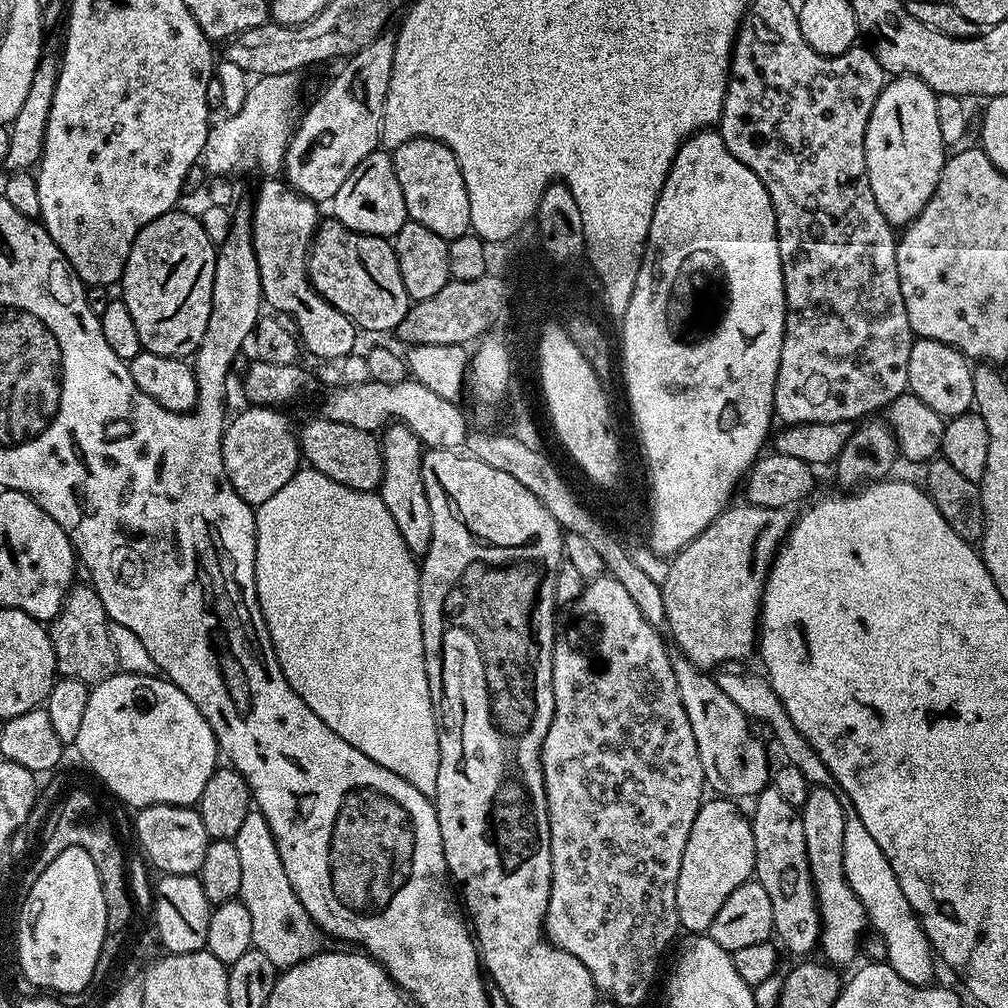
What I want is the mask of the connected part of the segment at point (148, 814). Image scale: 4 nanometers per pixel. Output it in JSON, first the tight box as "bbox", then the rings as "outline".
{"bbox":[136,804,209,876],"outline":[[[151,804],[139,809],[136,815],[136,840],[148,860],[157,868],[157,873],[170,876],[194,876],[202,866],[202,858],[206,858],[206,846],[209,837],[195,807],[186,804]]]}

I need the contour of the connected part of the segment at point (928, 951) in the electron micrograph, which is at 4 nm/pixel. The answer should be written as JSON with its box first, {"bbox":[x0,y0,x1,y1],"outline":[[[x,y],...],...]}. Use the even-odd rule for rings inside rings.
{"bbox":[842,814,934,984],"outline":[[[854,814],[846,818],[846,838],[842,838],[842,866],[846,874],[846,882],[850,882],[850,890],[862,902],[864,912],[868,915],[868,924],[884,939],[886,962],[906,982],[911,984],[933,983],[932,960],[934,949],[928,935],[920,925],[915,910],[906,902],[906,894],[902,894],[902,886],[898,886],[898,878],[894,878],[894,870],[878,842],[870,835],[870,830],[862,826],[862,822]]]}

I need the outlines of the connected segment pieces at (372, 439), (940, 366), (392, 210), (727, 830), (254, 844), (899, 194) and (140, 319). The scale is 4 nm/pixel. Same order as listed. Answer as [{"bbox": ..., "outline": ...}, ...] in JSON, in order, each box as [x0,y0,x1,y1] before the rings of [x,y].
[{"bbox":[297,416,384,492],"outline":[[[317,416],[301,429],[299,427],[297,440],[303,461],[319,473],[333,478],[342,485],[350,486],[351,489],[363,492],[375,491],[379,487],[384,467],[380,440],[375,433]]]},{"bbox":[907,339,973,418],"outline":[[[917,339],[910,350],[907,391],[922,402],[926,402],[926,406],[930,406],[930,410],[934,410],[939,416],[945,418],[962,416],[973,407],[972,370],[973,365],[968,357],[963,356],[958,350],[942,342]]]},{"bbox":[330,150,409,238],"outline":[[[384,150],[366,154],[366,158],[354,166],[350,178],[342,182],[338,194],[330,201],[330,208],[334,219],[350,230],[367,236],[395,238],[409,218],[406,202],[402,198],[402,186],[398,186],[398,174],[394,174],[391,155]]]},{"bbox":[676,798,756,934],"outline":[[[708,798],[701,804],[694,818],[694,826],[690,826],[690,838],[686,838],[686,850],[682,854],[682,870],[678,874],[676,901],[678,902],[678,918],[681,929],[688,934],[707,933],[710,922],[714,922],[718,910],[722,910],[722,902],[738,890],[747,880],[753,879],[756,871],[756,851],[754,850],[754,834],[752,821],[739,807],[728,798]]]},{"bbox":[233,808,326,970],"outline":[[[257,808],[249,810],[233,838],[241,858],[239,899],[250,913],[252,945],[265,954],[277,970],[292,968],[306,957],[325,951],[326,934],[313,922],[305,908],[297,901],[278,855],[277,843],[270,833],[269,823]]]},{"bbox":[864,76,946,230],"outline":[[[896,76],[878,94],[866,126],[864,149],[870,190],[874,190],[882,218],[896,230],[922,214],[922,206],[930,202],[944,169],[946,145],[938,131],[936,98],[937,93],[916,76]]]},{"bbox":[122,210,217,358],"outline":[[[173,210],[154,218],[154,222],[150,222],[138,234],[130,250],[130,258],[126,258],[122,299],[126,310],[130,310],[130,318],[134,318],[143,351],[188,358],[199,348],[206,334],[206,322],[210,322],[217,245],[212,243],[203,223],[197,217],[195,220],[190,213],[180,211]]]}]

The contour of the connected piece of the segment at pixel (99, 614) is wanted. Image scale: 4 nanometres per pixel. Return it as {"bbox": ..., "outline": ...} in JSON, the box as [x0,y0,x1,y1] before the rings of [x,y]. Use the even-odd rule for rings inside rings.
{"bbox":[50,583,118,685],"outline":[[[77,583],[64,600],[60,613],[50,621],[50,635],[54,646],[56,671],[60,676],[78,678],[86,685],[101,684],[106,678],[115,676],[118,669],[114,642],[110,642],[110,621],[91,583]]]}

